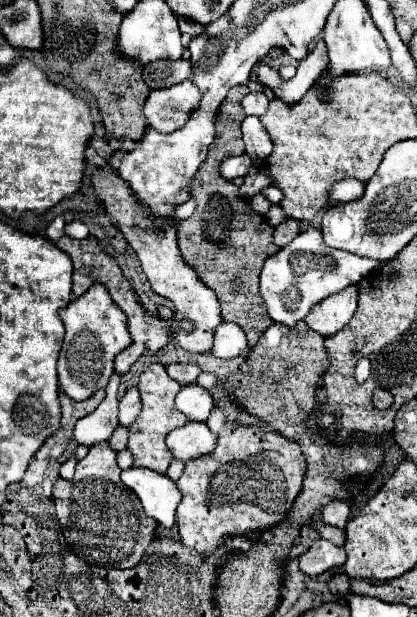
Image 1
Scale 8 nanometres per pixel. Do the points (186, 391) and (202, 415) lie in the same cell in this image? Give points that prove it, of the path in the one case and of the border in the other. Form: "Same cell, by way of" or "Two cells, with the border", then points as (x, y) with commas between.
Same cell, by way of (191, 405)

